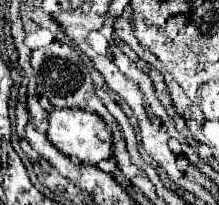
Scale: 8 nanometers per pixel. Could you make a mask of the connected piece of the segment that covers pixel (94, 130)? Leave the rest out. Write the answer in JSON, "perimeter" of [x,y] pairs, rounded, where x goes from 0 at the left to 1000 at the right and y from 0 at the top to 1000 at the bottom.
{"perimeter":[[[274,532],[274,541],[237,541],[219,571],[219,639],[210,668],[228,678],[228,698],[292,756],[311,766],[347,766],[374,795],[402,805],[438,805],[466,776],[493,776],[511,756],[511,659],[484,639],[475,590],[429,561],[429,551],[393,551],[365,532]]]}

